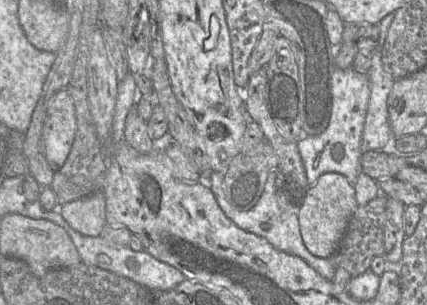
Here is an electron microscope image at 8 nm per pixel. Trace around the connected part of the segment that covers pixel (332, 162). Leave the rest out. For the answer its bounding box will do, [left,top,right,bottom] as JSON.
[297,67,370,186]

